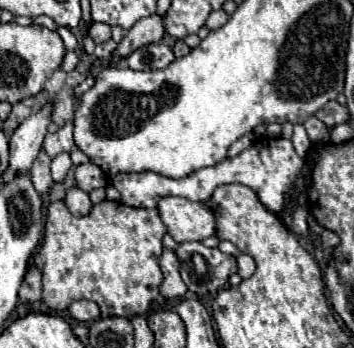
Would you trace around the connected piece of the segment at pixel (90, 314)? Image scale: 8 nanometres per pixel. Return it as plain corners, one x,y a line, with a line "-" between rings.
75,300
69,306
69,314
73,320
79,320
79,322
95,320
95,318
99,318
99,306
91,300

